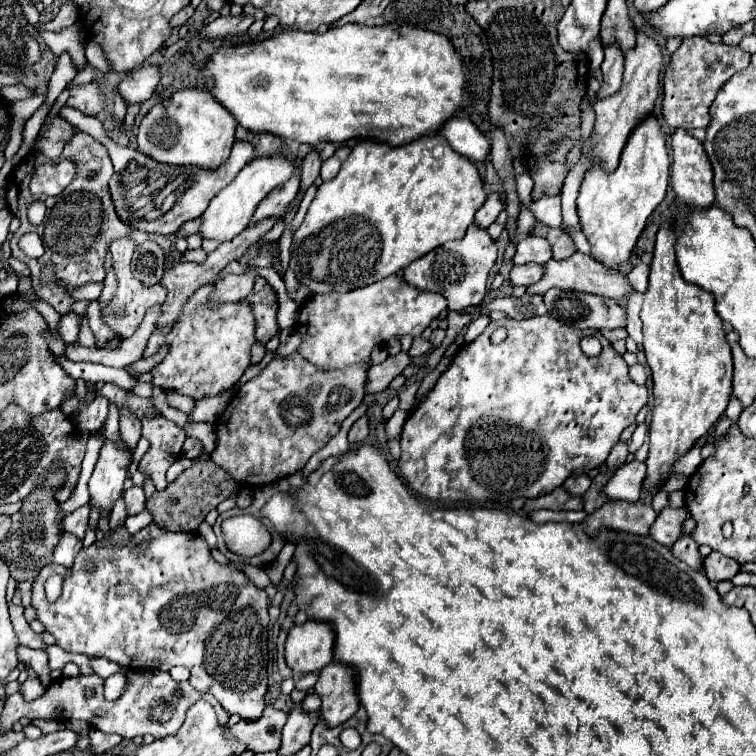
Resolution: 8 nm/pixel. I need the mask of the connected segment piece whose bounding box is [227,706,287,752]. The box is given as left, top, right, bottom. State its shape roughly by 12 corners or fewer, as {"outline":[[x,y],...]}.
{"outline":[[267,706],[227,728],[253,752],[281,746],[287,714]]}

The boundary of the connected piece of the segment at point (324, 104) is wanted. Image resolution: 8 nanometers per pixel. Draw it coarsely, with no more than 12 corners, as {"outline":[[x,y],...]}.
{"outline":[[397,24],[281,30],[201,68],[251,132],[471,162],[467,66]]}

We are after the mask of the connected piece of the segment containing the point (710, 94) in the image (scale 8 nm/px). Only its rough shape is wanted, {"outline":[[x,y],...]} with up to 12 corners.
{"outline":[[689,38],[663,74],[671,128],[707,128],[719,88],[747,68],[739,46]]}

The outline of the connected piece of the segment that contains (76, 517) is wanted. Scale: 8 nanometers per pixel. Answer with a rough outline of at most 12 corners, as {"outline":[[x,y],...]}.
{"outline":[[89,504],[63,518],[63,530],[85,536],[89,522]]}

